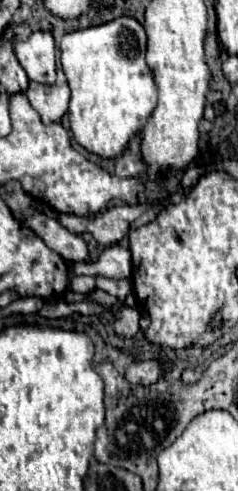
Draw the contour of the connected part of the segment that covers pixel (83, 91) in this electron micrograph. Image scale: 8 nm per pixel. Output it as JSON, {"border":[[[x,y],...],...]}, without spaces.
{"border":[[[127,16],[115,18],[101,26],[89,26],[83,30],[67,32],[59,44],[61,66],[71,88],[69,122],[73,136],[83,148],[99,154],[101,158],[117,158],[123,152],[127,138],[131,138],[135,130],[143,130],[143,126],[147,124],[147,114],[151,114],[151,110],[155,108],[157,86],[145,62],[145,44],[147,38],[143,26],[135,18]]]}

